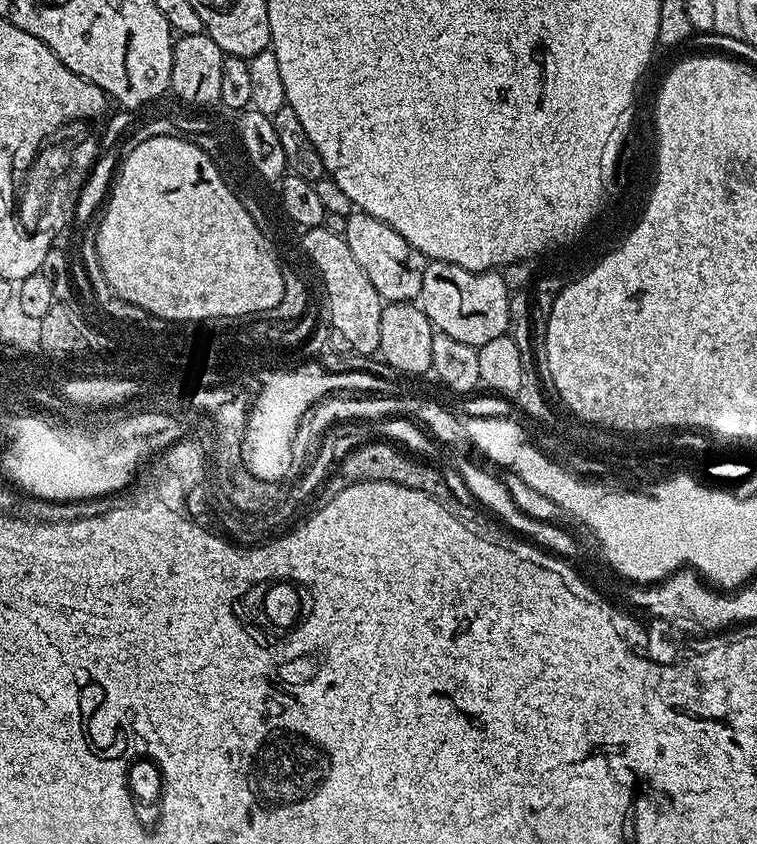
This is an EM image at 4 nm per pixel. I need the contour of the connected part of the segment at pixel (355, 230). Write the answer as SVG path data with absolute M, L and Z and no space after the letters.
M354 210L346 222L346 234L343 236L354 262L362 266L366 278L370 278L374 290L378 290L380 299L390 304L407 304L415 301L422 290L422 274L426 257L417 248L410 246L398 230L386 222L374 218L365 212Z

